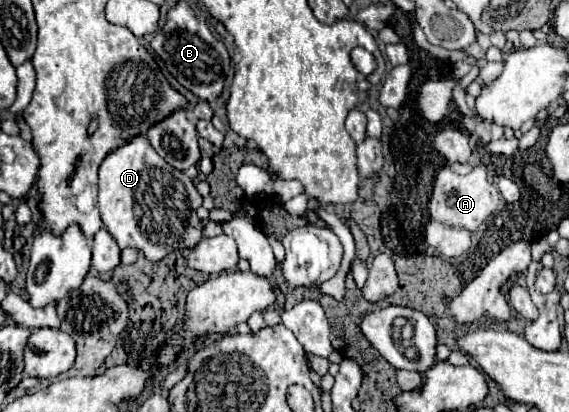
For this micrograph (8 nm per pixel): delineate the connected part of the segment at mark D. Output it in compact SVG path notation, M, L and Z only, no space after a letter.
M143 135L109 153L99 167L99 211L105 229L121 249L139 249L149 261L161 261L177 249L191 249L203 239L203 223L195 213L201 207L201 201L203 197L195 189L193 181L183 171L173 169L163 157L159 157Z

